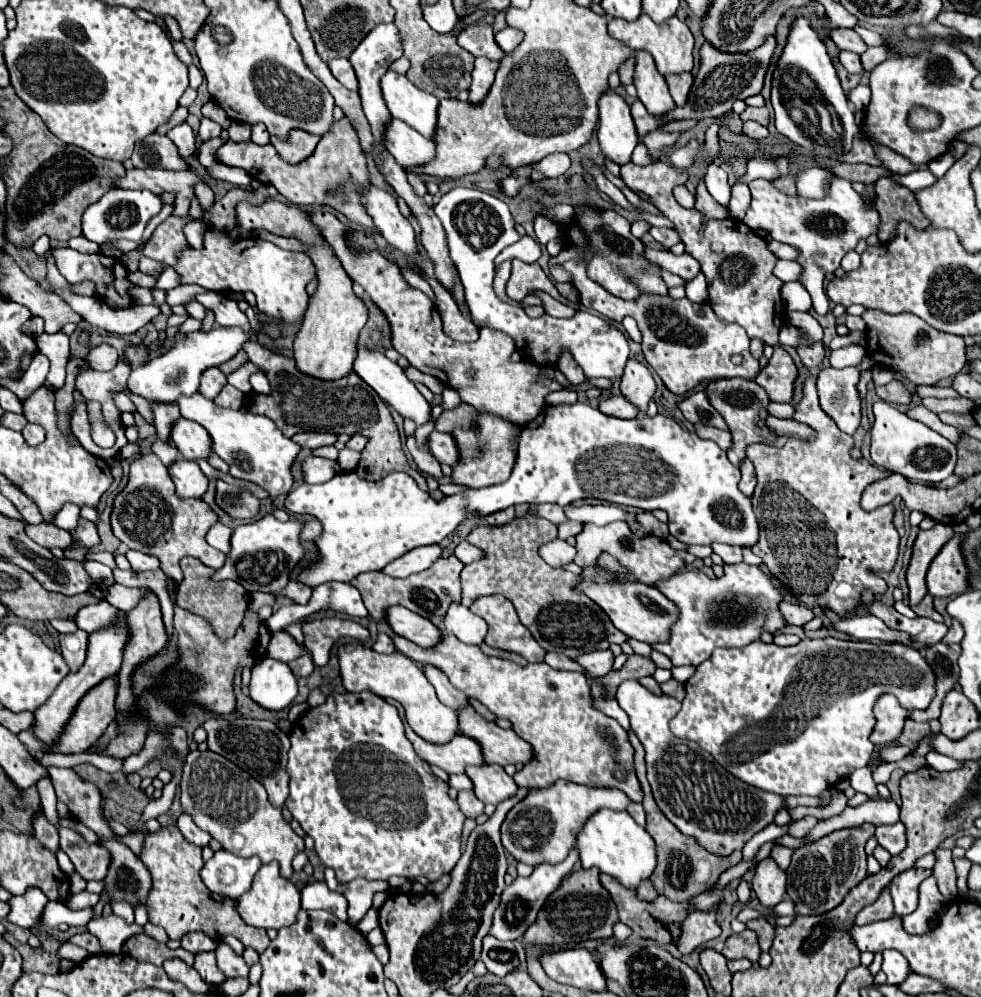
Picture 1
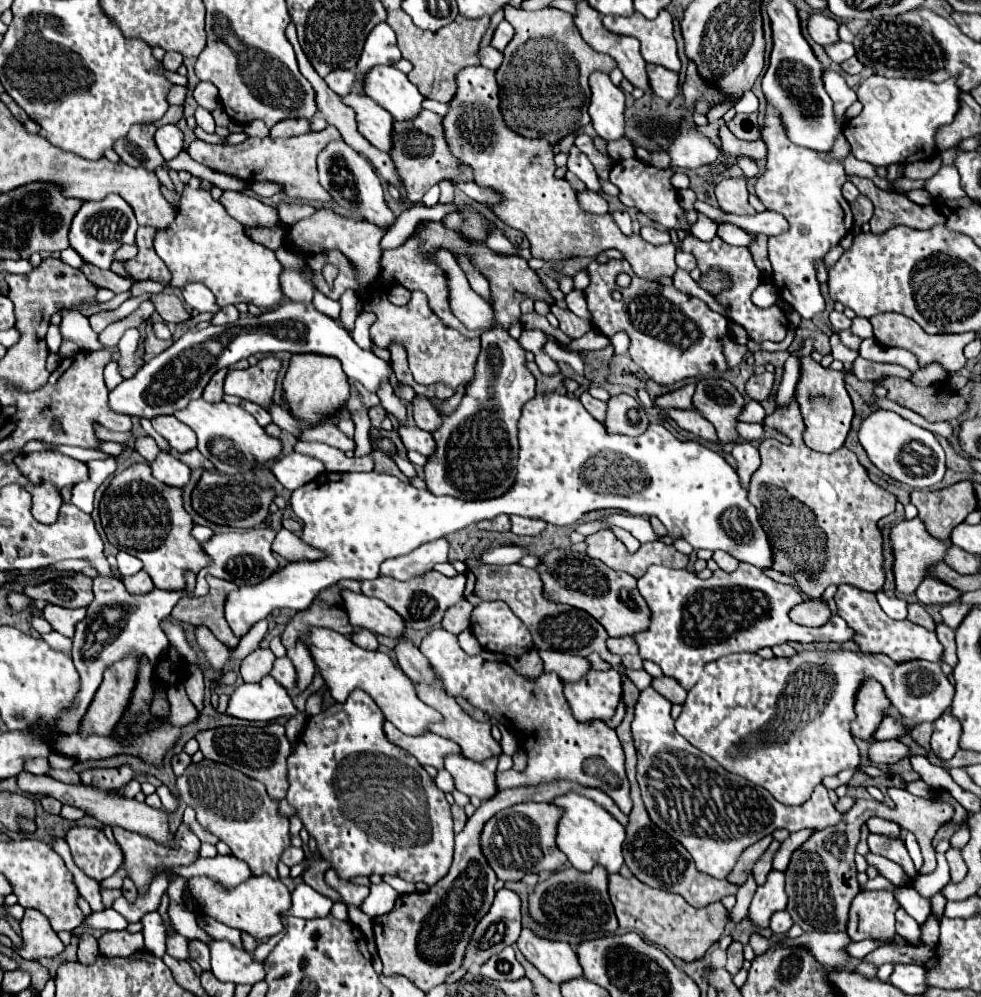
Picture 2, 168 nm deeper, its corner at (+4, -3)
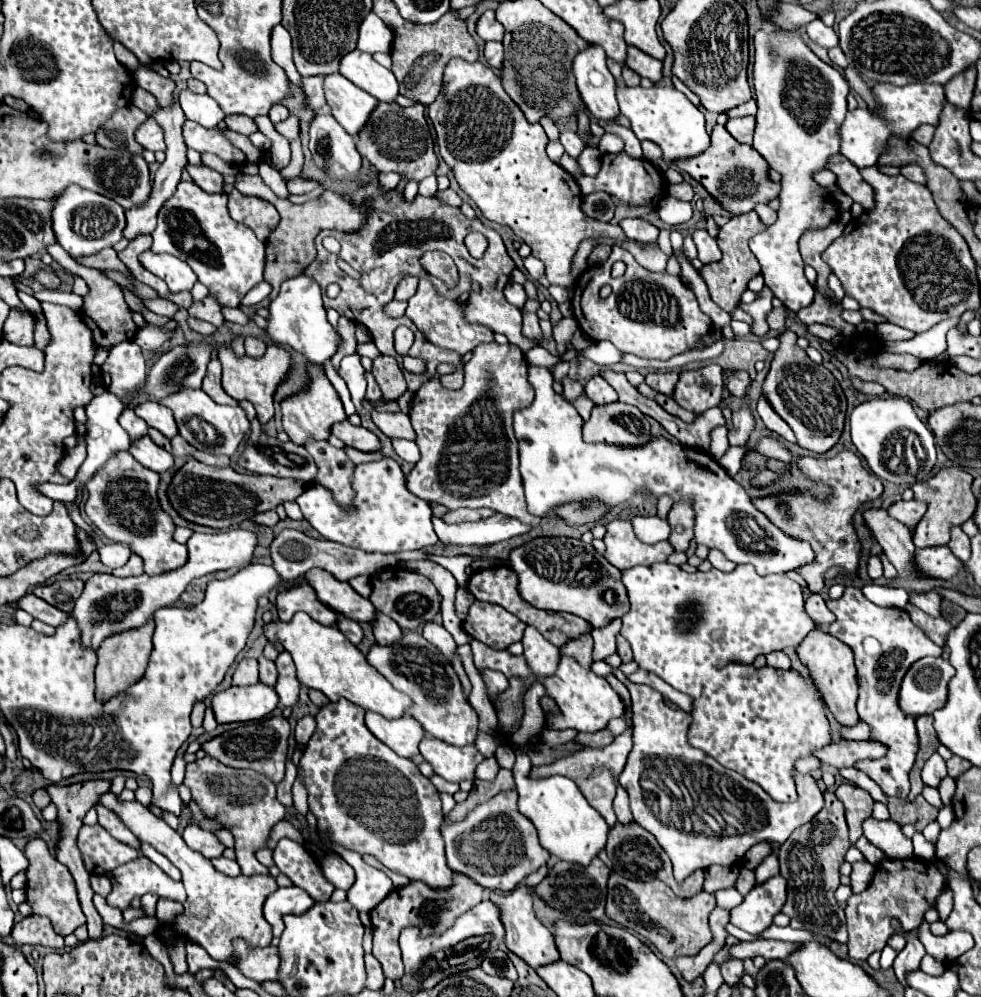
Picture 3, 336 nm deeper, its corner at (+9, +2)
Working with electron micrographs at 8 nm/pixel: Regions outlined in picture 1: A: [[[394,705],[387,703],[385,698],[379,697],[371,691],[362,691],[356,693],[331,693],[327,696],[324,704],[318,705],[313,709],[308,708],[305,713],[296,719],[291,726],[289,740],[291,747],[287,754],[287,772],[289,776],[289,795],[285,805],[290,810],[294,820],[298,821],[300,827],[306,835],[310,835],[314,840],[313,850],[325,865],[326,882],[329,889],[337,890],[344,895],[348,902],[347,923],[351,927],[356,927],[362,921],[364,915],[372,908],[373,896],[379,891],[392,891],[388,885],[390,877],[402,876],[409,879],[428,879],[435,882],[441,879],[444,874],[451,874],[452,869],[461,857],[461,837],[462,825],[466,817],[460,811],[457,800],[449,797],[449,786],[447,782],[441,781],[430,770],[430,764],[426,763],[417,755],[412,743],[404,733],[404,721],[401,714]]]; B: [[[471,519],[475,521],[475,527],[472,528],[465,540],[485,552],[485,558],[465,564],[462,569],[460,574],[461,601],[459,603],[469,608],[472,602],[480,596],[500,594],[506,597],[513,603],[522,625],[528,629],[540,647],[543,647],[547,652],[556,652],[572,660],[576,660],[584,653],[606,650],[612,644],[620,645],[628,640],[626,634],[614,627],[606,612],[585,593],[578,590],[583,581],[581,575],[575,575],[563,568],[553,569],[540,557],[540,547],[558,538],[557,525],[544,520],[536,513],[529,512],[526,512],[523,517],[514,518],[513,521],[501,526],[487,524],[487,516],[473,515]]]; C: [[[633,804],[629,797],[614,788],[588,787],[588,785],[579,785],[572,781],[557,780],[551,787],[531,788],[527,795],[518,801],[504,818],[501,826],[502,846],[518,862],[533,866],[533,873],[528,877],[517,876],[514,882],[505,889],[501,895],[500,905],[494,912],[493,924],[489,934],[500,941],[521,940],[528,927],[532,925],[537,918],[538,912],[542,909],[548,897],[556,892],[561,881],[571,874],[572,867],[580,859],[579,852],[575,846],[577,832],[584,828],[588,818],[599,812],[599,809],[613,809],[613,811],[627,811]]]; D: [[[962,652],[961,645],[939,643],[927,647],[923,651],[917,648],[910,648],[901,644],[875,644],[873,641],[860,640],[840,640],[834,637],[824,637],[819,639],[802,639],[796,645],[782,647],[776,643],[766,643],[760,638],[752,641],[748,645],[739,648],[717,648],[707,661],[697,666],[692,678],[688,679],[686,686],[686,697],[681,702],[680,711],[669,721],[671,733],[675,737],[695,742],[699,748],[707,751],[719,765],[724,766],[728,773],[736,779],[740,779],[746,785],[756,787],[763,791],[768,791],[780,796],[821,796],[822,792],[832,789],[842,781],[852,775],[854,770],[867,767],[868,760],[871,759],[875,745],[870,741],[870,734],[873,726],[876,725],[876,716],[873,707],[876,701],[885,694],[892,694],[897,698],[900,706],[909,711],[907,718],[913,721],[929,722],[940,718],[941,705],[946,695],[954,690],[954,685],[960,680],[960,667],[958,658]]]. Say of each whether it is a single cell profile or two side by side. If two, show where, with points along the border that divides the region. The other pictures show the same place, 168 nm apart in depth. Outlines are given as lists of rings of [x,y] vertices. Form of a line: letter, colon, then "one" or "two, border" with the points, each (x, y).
A: two, border (330, 869), (341, 882), (348, 882), (356, 877), (385, 880)
B: one
C: two, border (575, 846), (560, 862), (544, 861), (533, 866)
D: two, border (922, 651), (923, 658), (934, 674), (934, 695), (926, 708), (914, 709), (909, 712)

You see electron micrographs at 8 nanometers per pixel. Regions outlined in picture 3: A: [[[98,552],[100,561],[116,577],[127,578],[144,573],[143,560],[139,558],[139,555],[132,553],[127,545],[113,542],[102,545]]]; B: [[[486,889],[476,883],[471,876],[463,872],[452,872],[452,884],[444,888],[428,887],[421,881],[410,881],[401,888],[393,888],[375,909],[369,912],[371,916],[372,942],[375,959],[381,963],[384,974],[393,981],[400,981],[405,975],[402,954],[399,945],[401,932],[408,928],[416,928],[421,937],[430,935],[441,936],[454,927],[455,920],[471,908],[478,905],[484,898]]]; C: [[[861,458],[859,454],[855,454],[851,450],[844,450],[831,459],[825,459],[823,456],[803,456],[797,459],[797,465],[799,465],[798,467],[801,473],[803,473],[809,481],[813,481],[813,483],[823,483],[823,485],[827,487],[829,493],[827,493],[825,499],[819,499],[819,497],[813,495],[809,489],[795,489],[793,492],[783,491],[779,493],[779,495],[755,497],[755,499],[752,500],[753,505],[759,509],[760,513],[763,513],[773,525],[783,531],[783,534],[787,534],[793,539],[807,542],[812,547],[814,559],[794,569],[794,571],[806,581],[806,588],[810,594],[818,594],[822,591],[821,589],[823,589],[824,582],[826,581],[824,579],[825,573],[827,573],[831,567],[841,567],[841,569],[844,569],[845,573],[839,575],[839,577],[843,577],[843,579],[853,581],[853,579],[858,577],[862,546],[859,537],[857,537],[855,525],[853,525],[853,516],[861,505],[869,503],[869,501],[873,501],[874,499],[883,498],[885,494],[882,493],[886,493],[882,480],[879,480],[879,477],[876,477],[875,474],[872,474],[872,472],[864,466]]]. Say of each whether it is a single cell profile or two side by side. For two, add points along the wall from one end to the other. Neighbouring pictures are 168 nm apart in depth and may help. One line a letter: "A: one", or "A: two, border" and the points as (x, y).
A: two, border (132, 553), (121, 566), (115, 567), (111, 571)
B: one
C: one

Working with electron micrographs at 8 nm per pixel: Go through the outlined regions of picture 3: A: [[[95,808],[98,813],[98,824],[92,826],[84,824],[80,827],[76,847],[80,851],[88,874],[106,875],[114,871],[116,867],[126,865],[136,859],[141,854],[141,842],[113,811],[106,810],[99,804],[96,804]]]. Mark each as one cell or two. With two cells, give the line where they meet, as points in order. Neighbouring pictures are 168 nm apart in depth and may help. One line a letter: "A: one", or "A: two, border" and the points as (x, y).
A: two, border (98, 824), (114, 838), (132, 846), (140, 853)

